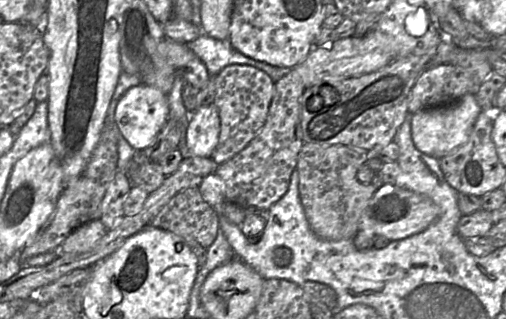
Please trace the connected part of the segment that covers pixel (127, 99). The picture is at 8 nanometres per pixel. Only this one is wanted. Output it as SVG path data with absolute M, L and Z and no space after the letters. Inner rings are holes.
M140 83L119 99L114 119L120 134L138 151L152 144L168 120L169 110L166 94Z

